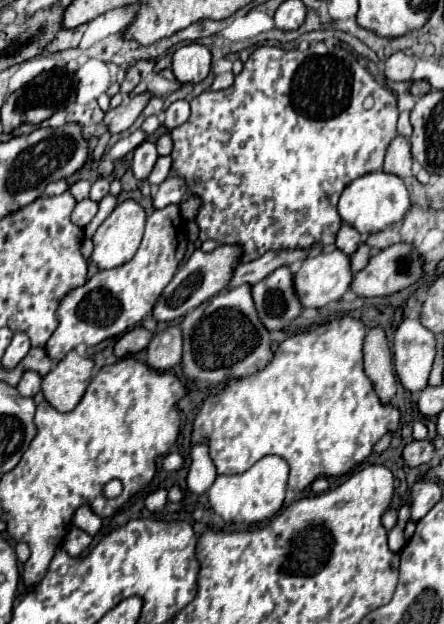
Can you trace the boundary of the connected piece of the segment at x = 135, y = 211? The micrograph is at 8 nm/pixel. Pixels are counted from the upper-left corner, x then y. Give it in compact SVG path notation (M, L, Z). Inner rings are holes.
M124 200L98 226L92 238L92 260L98 264L100 270L116 268L136 254L144 234L144 220L146 214L140 202Z

